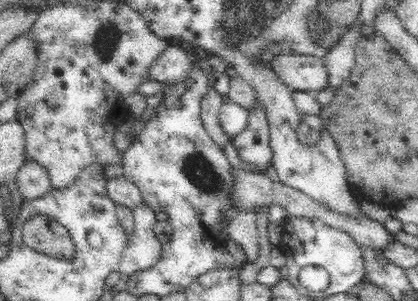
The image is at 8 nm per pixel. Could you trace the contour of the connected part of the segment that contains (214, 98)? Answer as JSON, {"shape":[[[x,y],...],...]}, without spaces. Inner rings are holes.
{"shape":[[[210,87],[201,102],[201,119],[210,139],[220,147],[223,152],[224,146],[232,140],[219,121],[219,112],[222,104],[222,95],[214,87]]]}

